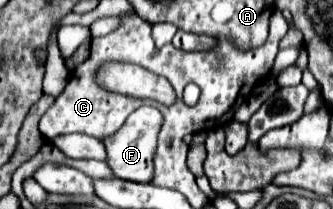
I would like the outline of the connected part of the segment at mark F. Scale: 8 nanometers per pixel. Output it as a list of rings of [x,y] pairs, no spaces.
[[[141,106],[135,110],[125,124],[109,138],[103,138],[103,146],[107,148],[107,166],[113,170],[117,178],[131,180],[131,182],[149,182],[154,172],[153,155],[157,146],[157,136],[163,117],[153,106]]]

